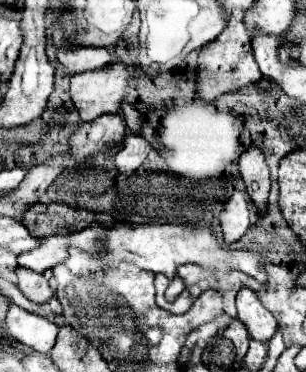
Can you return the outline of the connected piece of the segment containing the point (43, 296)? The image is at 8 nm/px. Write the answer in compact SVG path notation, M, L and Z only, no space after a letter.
M17 267L17 279L19 279L19 289L23 295L33 301L33 303L47 303L53 297L53 291L47 283L47 279L39 273L31 273L31 269Z

